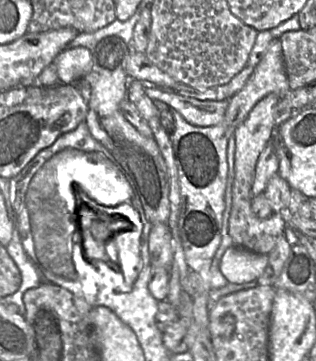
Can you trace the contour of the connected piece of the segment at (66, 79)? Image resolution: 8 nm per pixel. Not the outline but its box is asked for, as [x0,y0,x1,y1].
[53,47,92,83]

